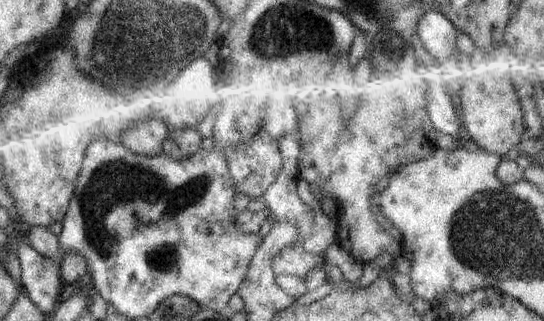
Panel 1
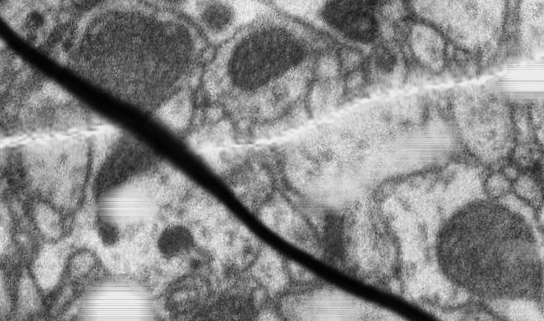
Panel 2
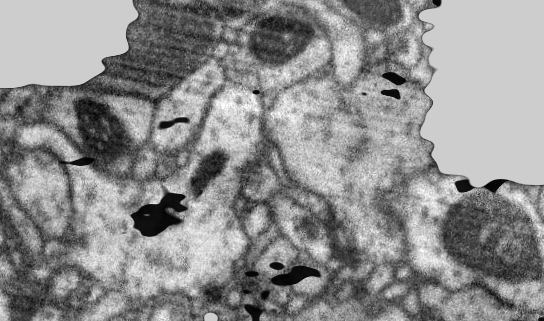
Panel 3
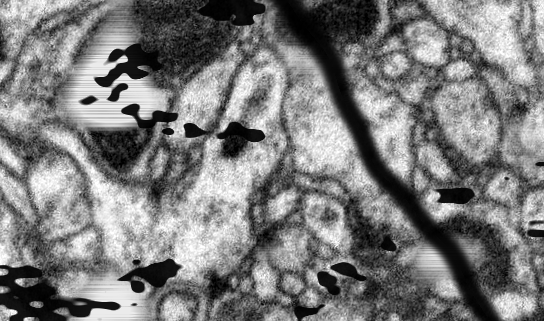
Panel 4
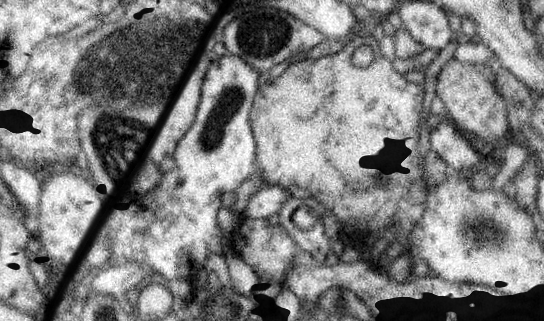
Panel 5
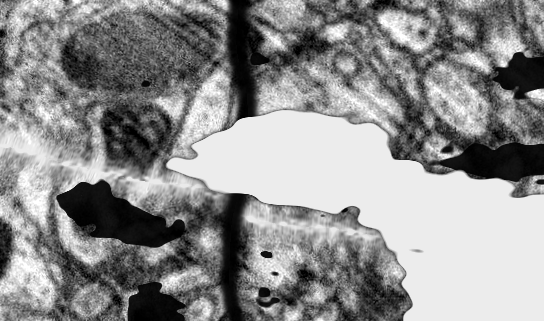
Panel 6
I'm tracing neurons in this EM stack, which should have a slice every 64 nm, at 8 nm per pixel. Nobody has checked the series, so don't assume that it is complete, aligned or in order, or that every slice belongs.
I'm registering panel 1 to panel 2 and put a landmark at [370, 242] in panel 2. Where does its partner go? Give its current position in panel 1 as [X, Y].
[379, 230]

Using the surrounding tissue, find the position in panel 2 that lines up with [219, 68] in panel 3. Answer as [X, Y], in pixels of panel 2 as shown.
[191, 99]

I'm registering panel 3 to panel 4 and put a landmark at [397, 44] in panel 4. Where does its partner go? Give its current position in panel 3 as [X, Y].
[415, 31]

